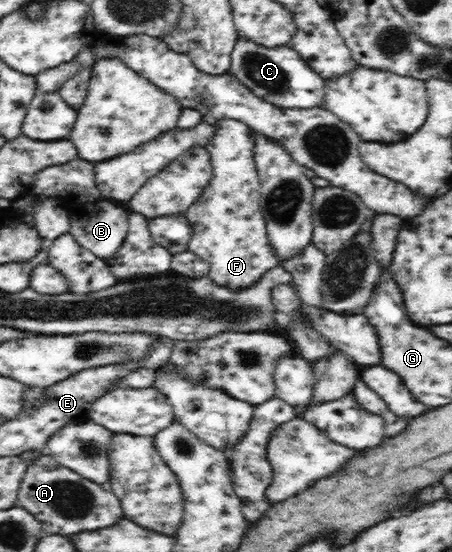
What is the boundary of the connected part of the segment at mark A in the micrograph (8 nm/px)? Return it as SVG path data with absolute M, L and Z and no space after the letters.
M44 452L32 461L20 484L16 507L31 512L49 534L72 536L114 526L124 517L120 500L108 489L82 477L70 468L58 465Z

